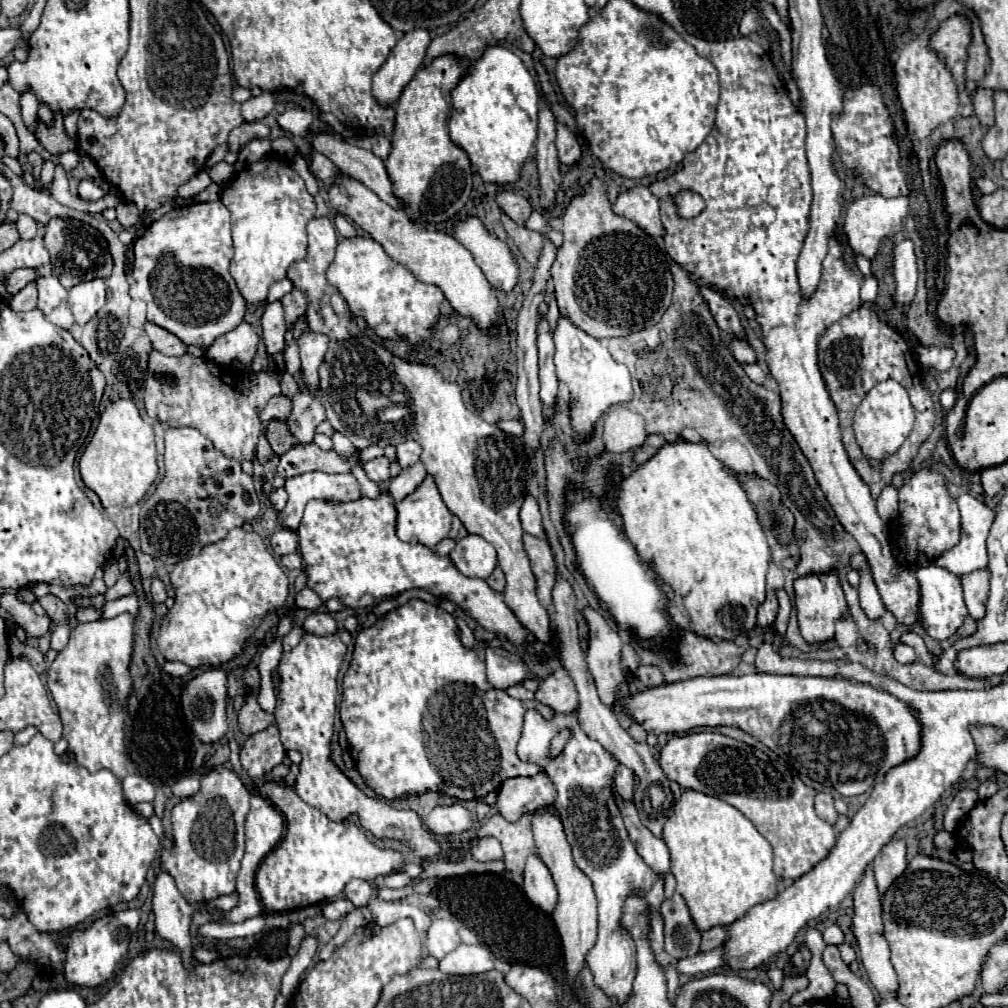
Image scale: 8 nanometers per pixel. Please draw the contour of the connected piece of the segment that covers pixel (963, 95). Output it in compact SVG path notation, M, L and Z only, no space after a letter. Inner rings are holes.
M954 15L946 19L936 33L930 37L930 49L938 55L938 59L948 67L952 73L952 79L958 87L960 97L960 109L958 113L962 117L968 117L974 113L970 93L964 89L964 63L966 63L966 47L970 43L970 25L966 17Z

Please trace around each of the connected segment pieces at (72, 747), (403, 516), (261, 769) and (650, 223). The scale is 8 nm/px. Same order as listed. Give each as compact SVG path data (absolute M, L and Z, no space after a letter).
M130 613L108 621L80 623L72 629L68 645L56 655L48 669L48 689L58 707L64 725L68 753L78 767L88 771L110 769L118 779L128 775L126 769L126 715L132 695L132 647L134 623Z
M426 475L426 479L418 485L418 489L414 493L410 493L408 497L404 497L396 505L396 511L398 511L398 517L396 517L396 533L398 533L398 539L400 541L422 543L426 547L434 547L442 539L446 539L448 533L450 533L452 513L444 505L444 501L440 497L440 491L438 491L436 481L434 481L432 475Z
M276 723L248 737L240 751L242 767L248 771L252 779L260 779L270 773L276 765L282 763L286 751L280 743L280 731Z
M636 185L624 193L618 195L616 203L612 209L640 225L648 235L658 237L664 235L664 229L660 225L660 215L658 215L658 199L648 191L646 185Z

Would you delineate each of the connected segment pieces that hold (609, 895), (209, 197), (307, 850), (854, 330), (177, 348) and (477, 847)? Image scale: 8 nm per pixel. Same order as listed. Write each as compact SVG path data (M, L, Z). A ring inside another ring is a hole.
M528 709L522 737L518 741L518 757L522 761L532 761L538 765L540 761L544 761L544 771L556 789L556 801L552 807L556 809L564 825L564 833L572 847L574 863L592 881L598 899L598 941L588 953L586 963L594 973L596 985L614 1003L624 1003L630 997L632 981L636 975L636 949L634 941L620 927L622 903L630 893L646 895L658 877L636 853L636 847L628 839L628 831L622 823L620 809L614 801L612 781L620 763L598 741L590 739L582 731L578 721L578 709L570 715L556 713L550 721L546 721L536 709ZM564 727L572 729L568 745L552 761L544 759L544 751L548 751L550 739Z
M210 185L208 189L204 189L202 193L198 193L196 197L194 197L194 201L196 203L206 203L206 201L218 201L220 199L220 187L218 185Z
M262 781L258 785L258 789L260 789L260 795L264 799L268 799L284 815L284 823L286 823L286 833L284 833L282 841L266 855L266 859L262 861L262 865L256 873L256 887L258 887L260 899L262 899L266 909L286 911L286 909L294 909L294 907L302 907L302 905L314 905L314 903L320 903L320 901L336 899L344 891L344 887L350 879L368 881L374 889L380 889L378 895L384 899L386 891L382 891L382 889L386 889L386 887L378 887L374 883L374 879L378 875L388 877L388 875L404 871L406 861L404 861L404 855L400 851L374 845L372 841L368 841L364 831L358 825L354 825L352 821L332 821L332 819L328 819L316 807L310 807L308 803L300 801L300 797L288 785L280 785L280 783L274 783L274 781Z
M872 309L864 311L852 311L848 317L836 321L826 329L826 333L818 341L818 367L822 373L822 379L826 383L826 389L830 393L830 399L834 401L840 417L840 429L842 429L842 443L844 449L850 457L852 467L858 471L862 481L870 487L870 493L874 499L878 499L880 491L884 485L890 483L890 479L900 471L906 471L912 463L912 459L918 453L918 447L928 439L934 427L934 401L932 393L922 385L922 379L918 377L918 365L912 359L910 347L902 339L902 335L894 333L886 323L878 319L878 315ZM894 379L904 385L904 389L910 393L910 401L916 409L916 423L912 433L908 435L906 443L893 455L882 461L878 469L868 465L868 459L862 455L860 447L854 441L854 431L852 431L852 417L860 401L866 397L866 393L880 381Z
M146 323L144 331L146 331L146 335L152 341L152 347L156 351L160 351L164 355L174 355L174 357L180 357L186 353L186 345L176 335L172 335L170 331L166 331L154 323Z
M488 837L488 839L476 839L474 843L468 845L468 851L470 851L470 855L476 861L494 861L494 859L502 857L500 843L496 839L492 839L492 837Z

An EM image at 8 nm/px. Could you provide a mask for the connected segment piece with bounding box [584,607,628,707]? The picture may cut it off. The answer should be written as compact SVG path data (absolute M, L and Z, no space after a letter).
M592 607L584 609L584 617L590 627L588 643L588 667L594 675L600 701L606 707L612 707L618 697L618 689L628 681L622 669L622 639L604 617Z

